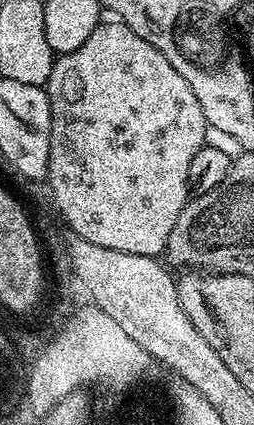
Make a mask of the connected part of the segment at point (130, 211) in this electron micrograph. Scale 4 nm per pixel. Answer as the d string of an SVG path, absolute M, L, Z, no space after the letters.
M101 22L97 28L78 46L78 50L57 55L52 62L50 78L46 85L48 100L52 103L52 133L50 134L50 162L46 184L52 187L52 196L56 199L56 208L64 215L64 220L76 231L75 235L86 242L94 242L94 246L106 246L110 250L122 250L126 254L142 254L153 258L159 257L168 247L168 239L174 230L174 222L187 206L190 193L188 175L190 161L200 148L205 147L204 135L208 129L208 119L202 114L202 106L198 106L198 98L194 98L194 90L190 90L190 82L178 74L174 66L166 60L157 48L134 34L125 24L119 22Z

